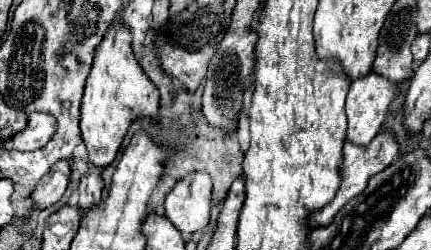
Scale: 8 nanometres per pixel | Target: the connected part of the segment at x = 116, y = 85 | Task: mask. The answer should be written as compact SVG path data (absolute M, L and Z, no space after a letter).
M123 23L111 25L103 43L95 51L91 75L85 85L81 103L81 137L87 147L89 163L95 167L107 167L113 163L129 125L141 117L157 119L159 115L159 91L143 73L131 51L131 33Z

